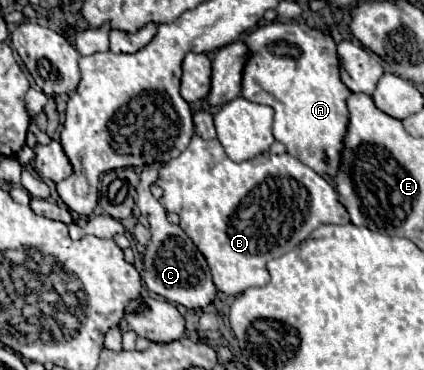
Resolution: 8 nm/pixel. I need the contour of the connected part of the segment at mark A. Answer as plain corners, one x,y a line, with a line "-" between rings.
269,22
259,26
255,32
247,34
245,44
251,50
251,58
243,72
243,90
241,94
259,104
267,104
275,110
275,122
273,122
273,136
275,140
283,142
287,152
295,158
299,158
303,164
313,168
321,176
335,178
341,162
341,150
343,150
343,138
347,134
349,124
349,110
347,110
347,98
351,90
341,82
339,76
339,58
335,50
335,42
329,34
321,30
313,30
307,24
299,22

